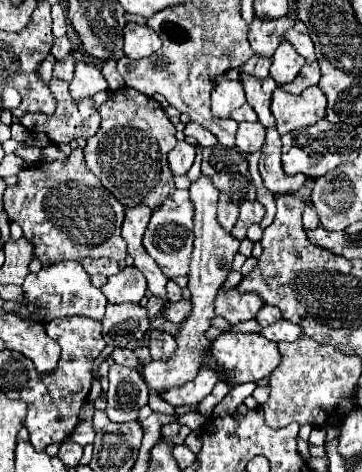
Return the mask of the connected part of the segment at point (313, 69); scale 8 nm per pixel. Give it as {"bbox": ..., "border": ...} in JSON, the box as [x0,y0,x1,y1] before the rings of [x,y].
{"bbox":[283,63,319,95],"border":[[[305,63],[303,69],[299,71],[299,75],[295,77],[295,81],[291,81],[289,85],[283,85],[283,89],[287,93],[295,93],[299,95],[301,91],[305,91],[307,87],[311,85],[317,85],[319,83],[319,63]]]}

